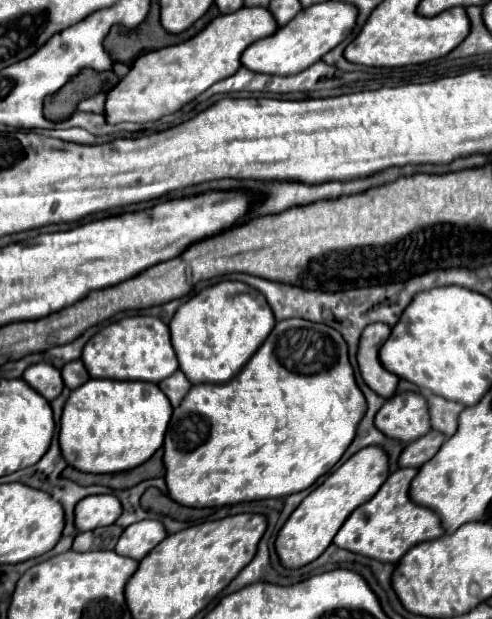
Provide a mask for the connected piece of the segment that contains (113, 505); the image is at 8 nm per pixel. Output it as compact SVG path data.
M90 495L74 507L74 525L78 531L112 525L122 515L122 505L114 495Z

